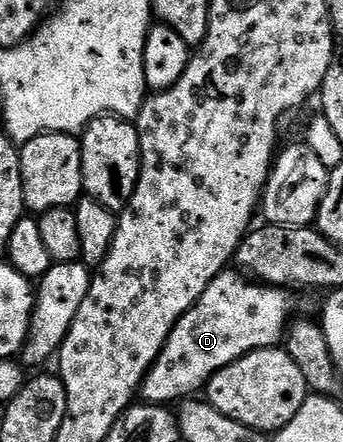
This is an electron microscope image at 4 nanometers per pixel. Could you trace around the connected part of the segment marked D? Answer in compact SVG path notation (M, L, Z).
M234 269L223 270L169 333L155 364L143 379L142 402L175 405L186 401L198 396L225 365L233 365L233 361L266 347L279 347L296 314L291 295L290 290L245 279Z

